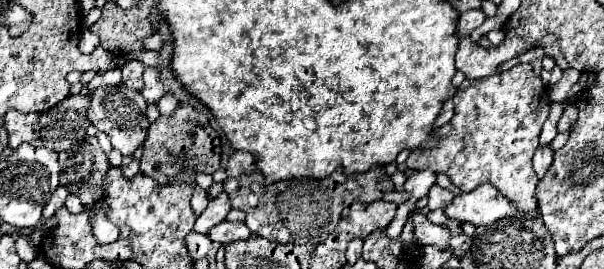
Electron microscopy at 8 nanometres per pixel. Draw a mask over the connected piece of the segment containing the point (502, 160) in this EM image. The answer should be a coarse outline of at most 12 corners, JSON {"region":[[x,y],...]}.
{"region":[[531,65],[465,79],[409,169],[463,193],[537,187],[549,95]]}

